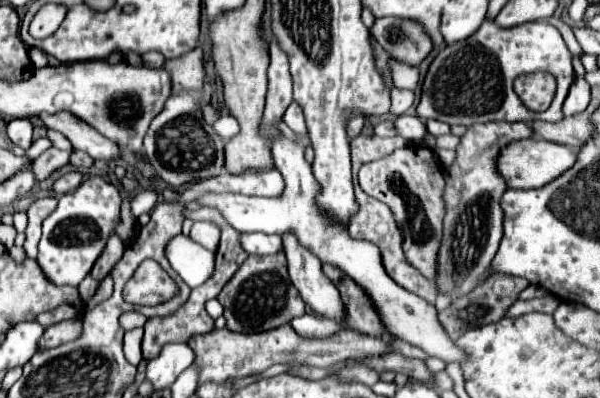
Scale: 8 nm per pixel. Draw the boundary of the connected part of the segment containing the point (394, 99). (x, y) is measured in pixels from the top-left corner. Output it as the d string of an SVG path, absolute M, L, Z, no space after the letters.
M393 88L391 90L391 114L393 116L401 116L409 110L409 106L413 104L415 96L411 90L401 90L401 88Z

